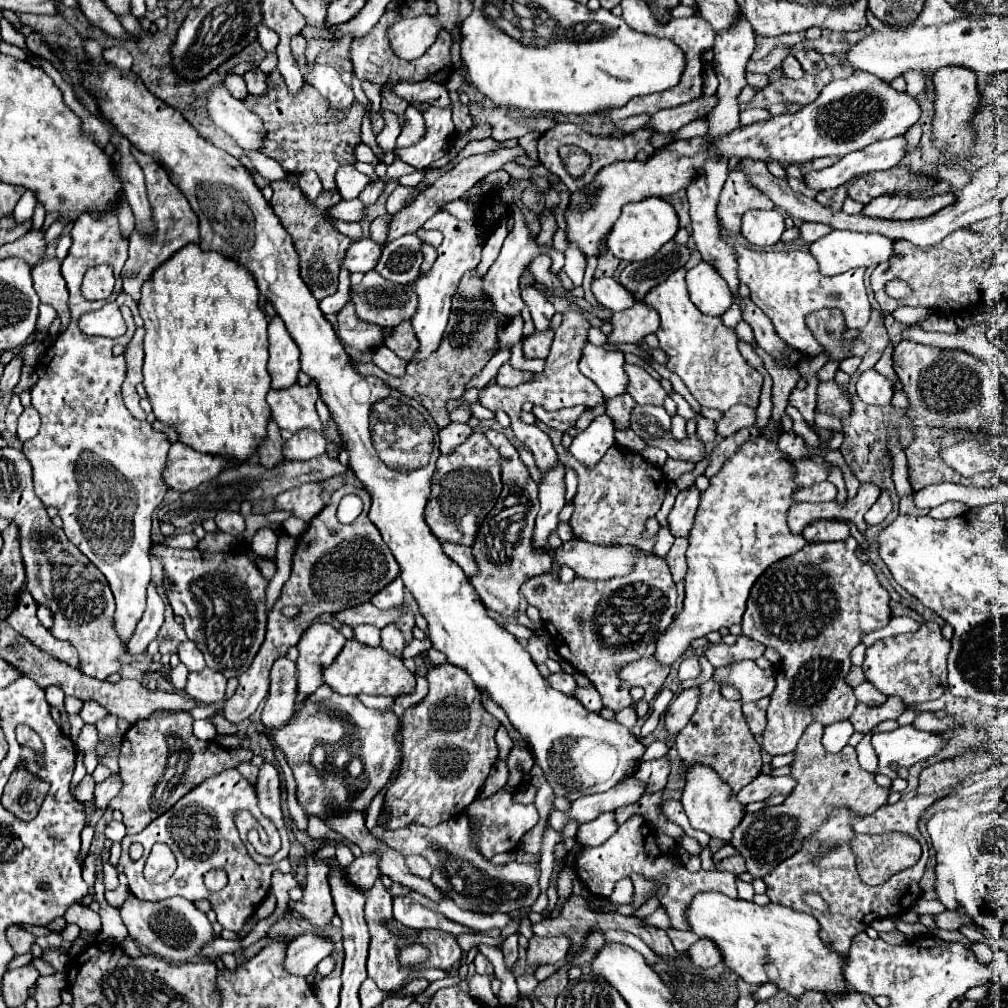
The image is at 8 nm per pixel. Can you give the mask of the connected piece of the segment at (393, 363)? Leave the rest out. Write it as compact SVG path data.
M382 346L382 350L374 352L374 364L378 368L382 368L384 372L388 374L394 374L394 376L402 376L404 370L406 370L406 362L402 358L398 358L392 350L388 350L386 346Z

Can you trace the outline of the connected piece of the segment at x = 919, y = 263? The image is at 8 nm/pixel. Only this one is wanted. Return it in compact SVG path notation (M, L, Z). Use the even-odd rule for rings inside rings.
M968 228L954 230L940 244L930 248L910 246L910 242L894 242L892 258L878 264L870 276L874 296L886 314L900 306L930 306L932 310L956 312L964 310L968 304L978 304L982 300L982 290L984 290L982 276L984 270L990 268L994 244L998 244L994 236L982 236L970 232ZM892 278L906 280L912 286L912 294L904 300L892 300L890 296L886 296L884 284Z

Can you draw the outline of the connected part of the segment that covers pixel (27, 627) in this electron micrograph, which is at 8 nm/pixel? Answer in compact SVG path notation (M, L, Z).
M24 588L22 594L18 594L18 604L10 612L10 618L6 618L6 620L18 634L26 636L38 648L42 648L44 652L52 654L54 658L76 668L78 666L78 654L76 654L74 646L70 646L70 642L62 642L62 640L54 638L50 634L50 630L46 630L40 624L40 620L36 618L36 608L38 608L38 604L34 602L32 594Z

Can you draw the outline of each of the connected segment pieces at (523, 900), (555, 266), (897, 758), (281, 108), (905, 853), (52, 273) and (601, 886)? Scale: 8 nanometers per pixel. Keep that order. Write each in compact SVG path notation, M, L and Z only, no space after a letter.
M460 814L458 818L450 818L446 822L440 822L438 826L432 826L432 828L430 826L418 826L418 822L412 822L410 826L404 826L404 828L398 828L398 830L376 832L378 838L382 838L390 848L398 850L404 856L410 856L410 854L428 856L428 862L434 868L430 880L434 882L434 886L438 886L438 890L442 890L448 898L452 898L456 902L456 906L460 906L462 910L494 914L494 912L514 912L514 910L532 906L536 902L538 894L540 894L536 866L534 864L518 864L518 862L508 862L504 866L494 866L490 860L482 858L482 854L478 854L476 848L472 848L468 834L470 834L468 818L464 814Z
M510 204L510 212L512 212L514 228L510 230L508 238L504 240L504 246L502 246L502 250L500 250L498 260L492 264L492 268L488 270L488 274L486 274L486 278L484 278L484 292L486 292L486 296L494 302L494 312L496 312L498 318L500 318L500 316L510 316L510 318L512 318L512 316L516 316L516 314L522 312L524 302L522 302L522 298L520 298L520 288L518 288L518 286L520 286L520 276L526 272L528 264L530 264L536 256L540 256L540 254L550 256L550 258L552 258L552 270L554 270L554 272L558 272L558 270L564 266L564 252L556 250L554 246L538 244L538 240L536 240L538 236L530 232L528 222L526 222L526 218L524 218L520 206L518 206L518 204Z
M896 728L892 732L874 732L872 746L878 754L878 772L896 778L896 772L890 768L892 762L910 768L912 764L934 756L942 740L934 732L922 732L916 728Z
M278 70L268 76L266 84L266 94L248 94L242 100L264 122L260 152L280 162L288 174L302 174L306 170L314 170L320 176L324 190L336 190L336 170L344 164L358 162L352 150L360 144L360 124L366 110L356 102L344 114L330 114L326 100L318 94L318 90L314 90L314 86L304 84L298 94L290 94Z
M904 833L856 835L850 840L850 848L854 850L860 878L870 884L882 884L890 874L914 866L920 858L920 844Z
M44 260L32 268L32 280L34 290L40 296L44 304L50 304L61 320L59 335L66 330L70 322L70 310L68 310L68 290L66 282L60 274L60 260Z
M640 814L630 816L604 844L596 846L596 848L586 848L584 854L578 858L576 862L576 874L580 876L580 880L588 886L588 890L598 896L598 898L608 898L614 890L614 884L620 878L626 878L634 872L646 876L646 878L656 878L662 884L668 886L668 892L664 896L660 896L660 904L668 910L672 928L676 930L686 930L688 924L684 920L684 910L690 904L690 900L694 898L696 892L706 892L706 890L714 890L714 892L722 892L730 898L736 898L736 876L732 872L720 872L720 870L700 870L696 874L688 872L686 868L678 868L670 862L670 856L660 852L660 848L656 846L654 838L646 838L650 834L648 824L644 822L644 818Z

